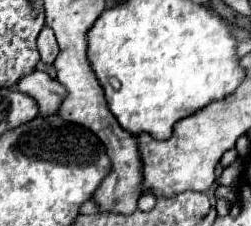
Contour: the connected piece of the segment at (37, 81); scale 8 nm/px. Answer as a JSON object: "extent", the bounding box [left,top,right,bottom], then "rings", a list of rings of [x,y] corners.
{"extent":[18,71,66,117],"rings":[[[34,71],[26,77],[22,77],[18,81],[18,91],[36,99],[38,109],[40,109],[40,117],[58,113],[60,103],[66,97],[66,89],[42,71]]]}

